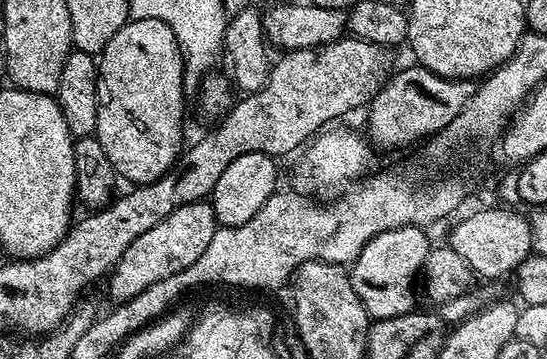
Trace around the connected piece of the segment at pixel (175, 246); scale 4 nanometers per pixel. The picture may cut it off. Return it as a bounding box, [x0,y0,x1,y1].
[109,202,219,302]

